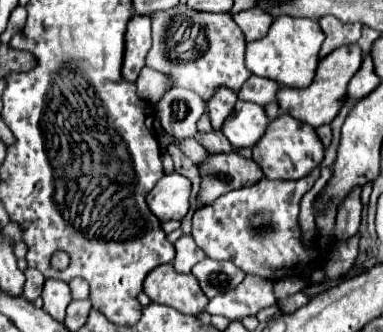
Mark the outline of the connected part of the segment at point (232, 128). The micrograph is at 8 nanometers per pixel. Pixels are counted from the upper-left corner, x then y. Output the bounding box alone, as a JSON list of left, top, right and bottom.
[221,101,269,147]

